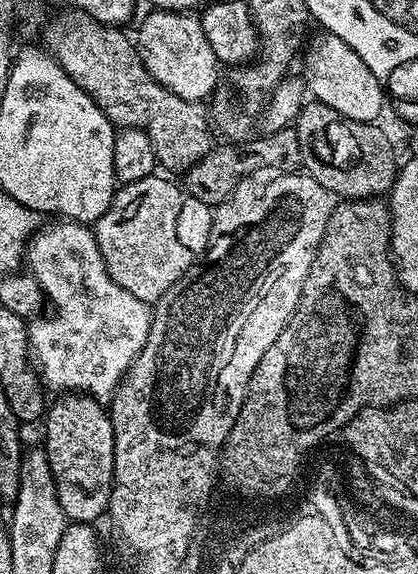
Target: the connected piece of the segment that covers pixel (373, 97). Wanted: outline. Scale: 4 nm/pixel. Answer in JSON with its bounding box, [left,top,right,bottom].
[302,30,386,123]

